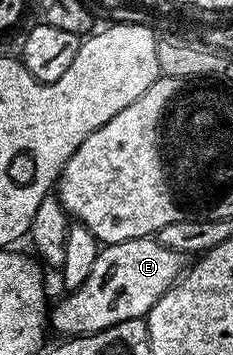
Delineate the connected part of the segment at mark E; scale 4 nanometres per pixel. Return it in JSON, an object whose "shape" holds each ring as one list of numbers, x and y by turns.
{"shape":[[155,237,126,239,122,243,104,245,94,268,82,287,71,290,60,302,55,302,50,313,50,325,65,338,83,337,103,329,126,323,130,319,147,318,149,311,170,291,170,287,180,280,185,272,185,254,162,247]]}

